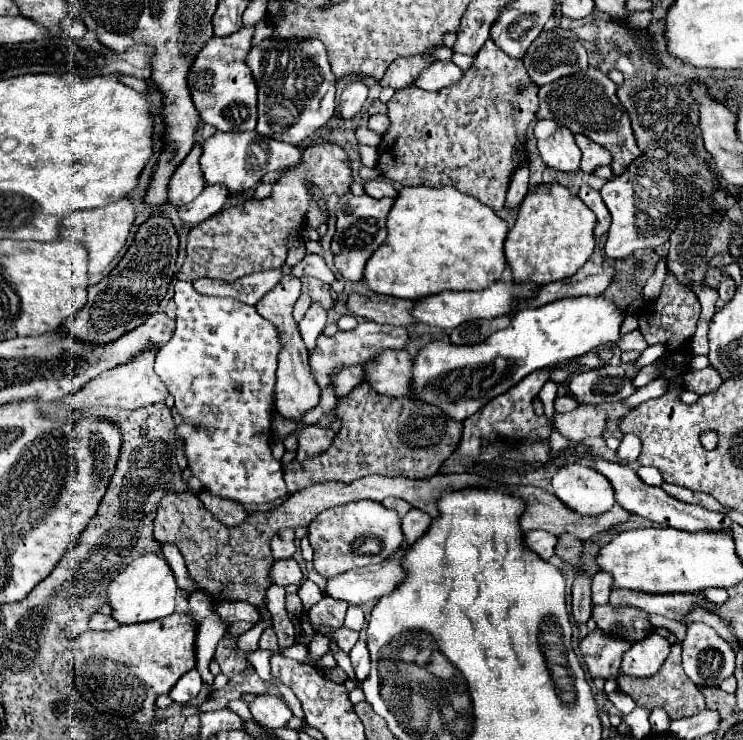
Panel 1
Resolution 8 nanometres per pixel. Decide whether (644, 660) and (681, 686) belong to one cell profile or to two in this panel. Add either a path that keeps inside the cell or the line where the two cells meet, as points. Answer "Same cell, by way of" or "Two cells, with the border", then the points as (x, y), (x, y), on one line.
Two cells, with the border (617, 690), (617, 682), (619, 682), (621, 676), (633, 678), (653, 677), (671, 653), (671, 646)

